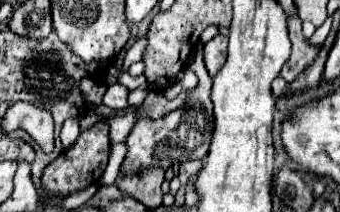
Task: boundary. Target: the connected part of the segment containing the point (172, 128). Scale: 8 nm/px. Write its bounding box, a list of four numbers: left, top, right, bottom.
[120,47,214,175]

